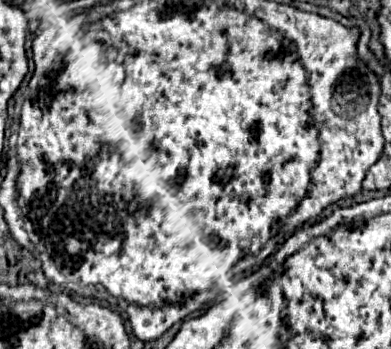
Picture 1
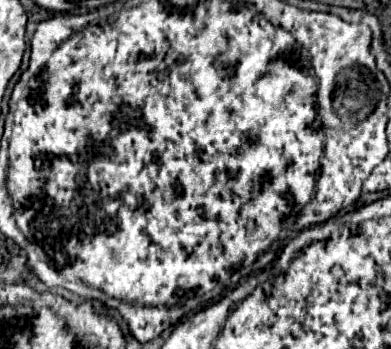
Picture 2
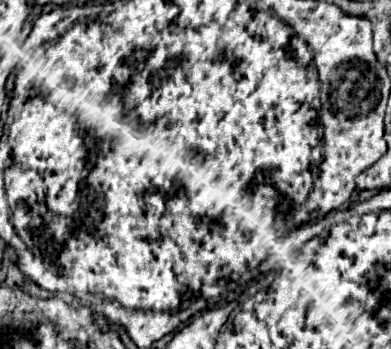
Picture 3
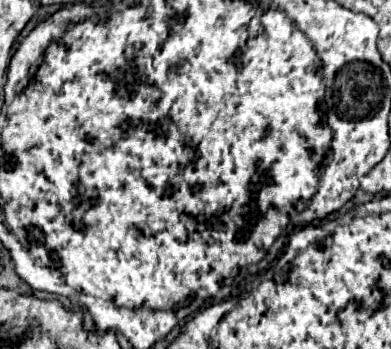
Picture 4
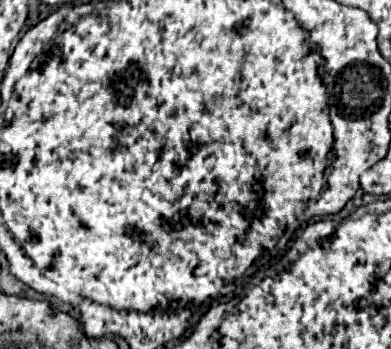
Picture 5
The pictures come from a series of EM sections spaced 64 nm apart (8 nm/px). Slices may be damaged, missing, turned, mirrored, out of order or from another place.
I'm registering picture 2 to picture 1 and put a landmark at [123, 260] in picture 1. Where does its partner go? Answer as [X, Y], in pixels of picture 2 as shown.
[120, 256]

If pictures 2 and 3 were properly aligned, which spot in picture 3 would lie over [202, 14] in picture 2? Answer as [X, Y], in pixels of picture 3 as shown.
[199, 11]

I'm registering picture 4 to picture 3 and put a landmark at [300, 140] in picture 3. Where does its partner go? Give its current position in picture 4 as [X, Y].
[303, 143]

